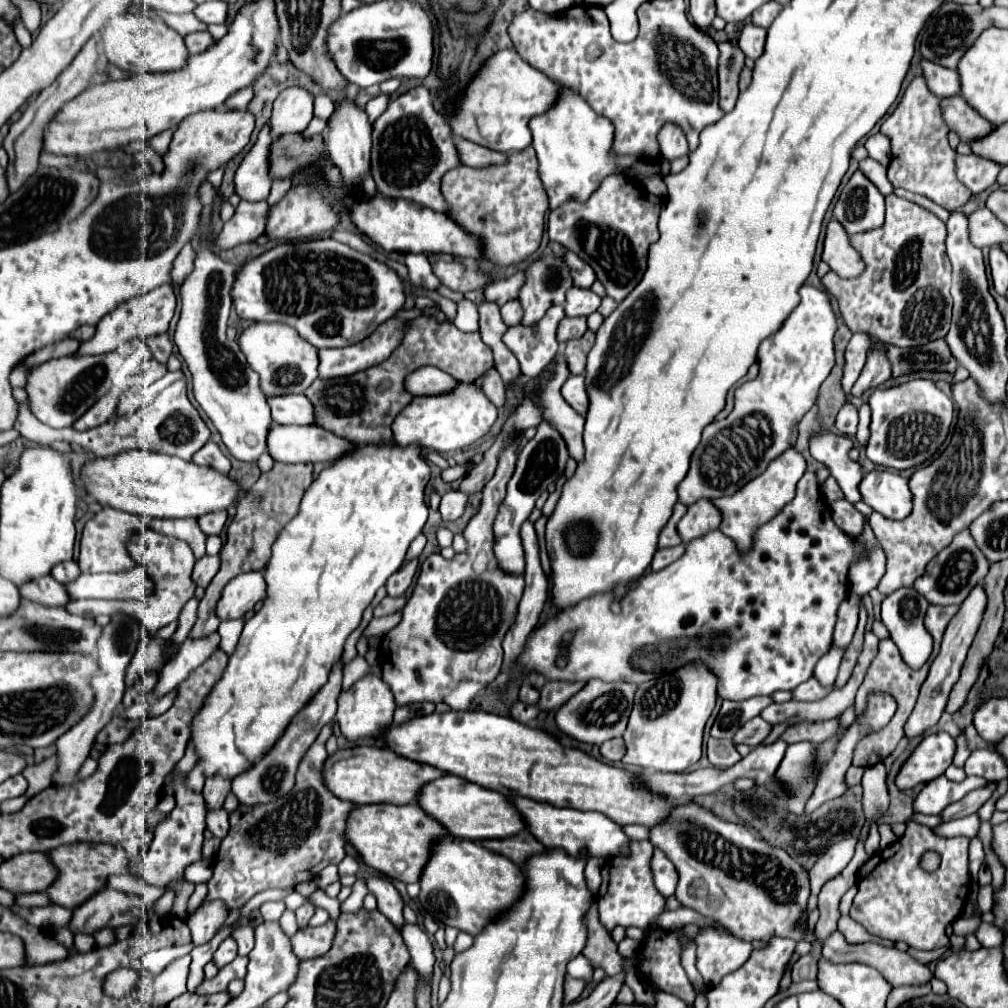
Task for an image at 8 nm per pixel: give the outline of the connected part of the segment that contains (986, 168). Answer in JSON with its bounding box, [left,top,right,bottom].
[956,154,1002,194]

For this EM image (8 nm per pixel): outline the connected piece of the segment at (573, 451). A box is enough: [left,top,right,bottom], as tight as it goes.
[540,352,584,460]

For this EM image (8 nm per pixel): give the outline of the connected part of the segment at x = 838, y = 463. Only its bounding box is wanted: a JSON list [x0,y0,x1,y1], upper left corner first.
[810,430,864,504]

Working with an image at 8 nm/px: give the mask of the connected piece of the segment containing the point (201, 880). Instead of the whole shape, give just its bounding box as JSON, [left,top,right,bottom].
[184,862,212,884]

